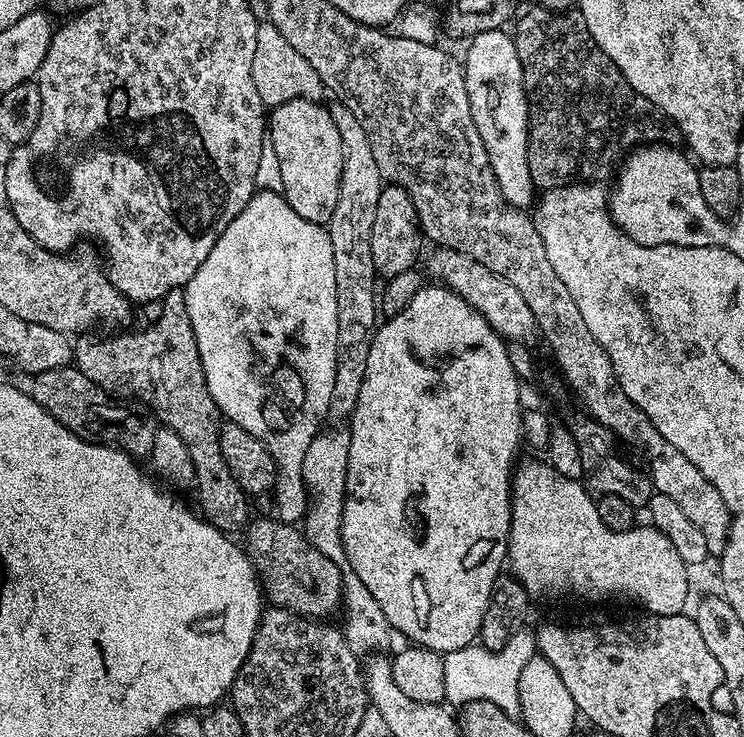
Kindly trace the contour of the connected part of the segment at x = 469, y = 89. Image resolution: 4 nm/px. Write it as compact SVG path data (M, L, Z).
M495 28L471 37L467 41L468 53L462 56L462 63L466 78L466 94L470 98L470 114L486 146L486 154L494 170L498 190L502 190L502 198L506 198L506 202L510 202L515 208L528 210L533 207L538 196L536 183L530 176L530 158L528 157L528 95L524 89L522 62L518 62L515 39L509 33L507 36L506 33L507 31Z

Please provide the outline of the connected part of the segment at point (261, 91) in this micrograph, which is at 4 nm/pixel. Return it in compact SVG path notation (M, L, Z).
M260 22L256 25L256 45L254 46L254 87L258 89L258 98L262 98L265 109L271 110L291 100L321 103L326 96L322 78L318 78L318 70L282 38L282 34L271 22Z

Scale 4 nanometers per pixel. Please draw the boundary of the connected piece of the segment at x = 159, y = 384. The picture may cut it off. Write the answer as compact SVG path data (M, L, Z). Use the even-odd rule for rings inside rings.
M183 291L167 292L162 307L160 317L145 332L124 330L119 334L104 334L108 336L81 335L74 344L74 367L86 374L101 392L112 398L131 398L139 402L154 413L163 427L174 430L174 434L186 442L190 462L194 462L199 511L219 532L243 533L250 523L250 496L238 486L234 474L230 474L230 466L226 466L226 458L222 458L220 407L206 386L206 374L194 338L194 326L190 326L190 314L186 314Z

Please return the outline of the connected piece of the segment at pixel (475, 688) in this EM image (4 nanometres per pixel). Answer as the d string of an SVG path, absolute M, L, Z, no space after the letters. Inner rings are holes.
M523 627L519 628L514 638L510 638L508 644L501 648L493 650L479 642L473 642L464 648L447 653L444 656L444 700L452 706L463 705L469 700L489 700L506 713L519 713L519 679L522 668L532 656L537 655L537 652L535 631Z

